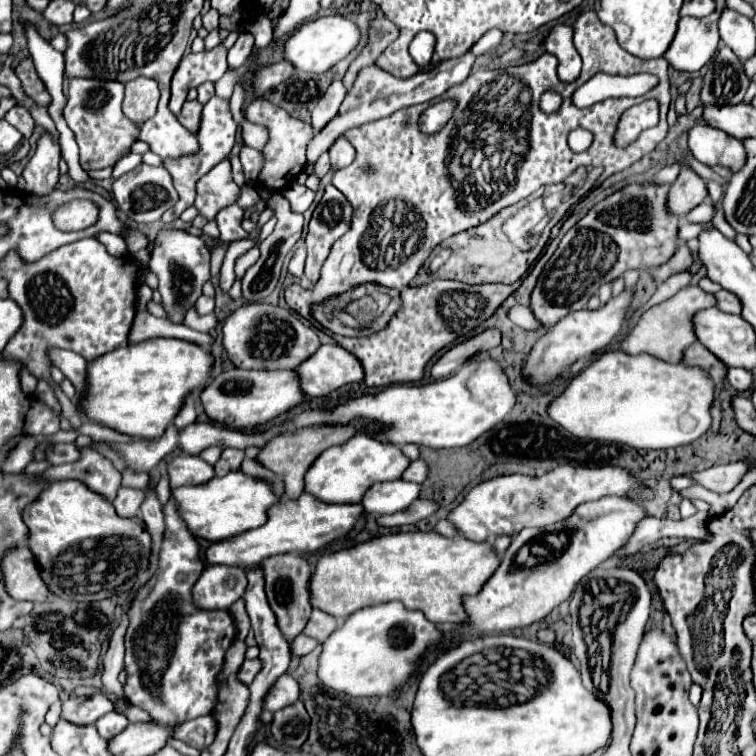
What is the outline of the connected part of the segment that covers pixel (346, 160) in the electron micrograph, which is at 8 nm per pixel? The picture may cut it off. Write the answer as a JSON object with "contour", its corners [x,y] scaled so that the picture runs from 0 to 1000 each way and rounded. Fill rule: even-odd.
{"contour":[[[447,181],[434,202],[437,202],[437,216],[439,216],[442,226],[463,218],[468,213],[468,205],[471,205],[468,194],[458,187],[458,181]]]}

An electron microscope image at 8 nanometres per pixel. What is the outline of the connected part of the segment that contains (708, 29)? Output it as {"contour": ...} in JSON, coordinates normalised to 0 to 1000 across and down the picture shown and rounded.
{"contour":[[[944,15],[939,22],[902,22],[897,28],[894,46],[886,57],[886,62],[878,70],[878,78],[884,86],[889,86],[894,94],[918,97],[926,94],[950,67],[950,36],[947,25],[952,17]]]}

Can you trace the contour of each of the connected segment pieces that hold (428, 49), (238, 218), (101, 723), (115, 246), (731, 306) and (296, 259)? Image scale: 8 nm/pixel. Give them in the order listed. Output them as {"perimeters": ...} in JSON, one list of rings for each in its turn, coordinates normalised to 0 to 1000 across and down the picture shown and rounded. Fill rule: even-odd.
{"perimeters":[[[[553,44],[542,57],[542,73],[553,83],[556,91],[571,89],[571,67],[574,67],[574,46],[571,44]]],[[[304,271],[304,276],[294,276],[294,282],[288,282],[286,295],[291,303],[291,316],[296,321],[325,313],[325,306],[320,303],[320,290],[323,290],[323,279],[315,271]]],[[[153,940],[138,946],[138,948],[132,948],[132,951],[127,954],[127,964],[130,964],[130,970],[132,970],[138,978],[151,975],[151,970],[161,967],[167,959],[169,959],[169,951],[167,951],[164,946],[153,943]]],[[[127,308],[124,316],[130,316],[143,329],[143,335],[148,335],[151,340],[159,340],[159,337],[169,335],[164,316],[159,311],[153,311],[153,308]]],[[[958,382],[944,388],[947,393],[947,409],[955,409],[958,414],[968,414],[968,417],[976,417],[979,414],[979,403],[976,403],[976,396],[968,390],[968,388],[960,388]]],[[[397,324],[392,329],[384,351],[381,351],[381,361],[389,364],[389,366],[399,366],[399,361],[402,361],[402,343],[405,343],[405,329]]]]}

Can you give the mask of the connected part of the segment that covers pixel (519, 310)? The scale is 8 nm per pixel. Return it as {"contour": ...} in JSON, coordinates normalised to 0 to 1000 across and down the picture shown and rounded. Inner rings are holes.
{"contour":[[[693,403],[675,406],[672,409],[672,422],[677,427],[683,427],[685,433],[690,433],[690,435],[712,435],[714,433],[714,427],[706,422],[704,411],[698,406],[693,406]]]}

